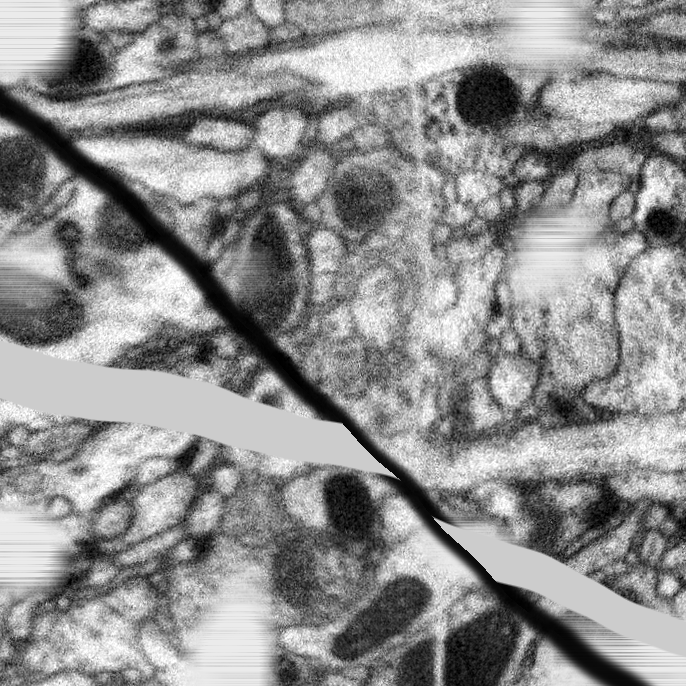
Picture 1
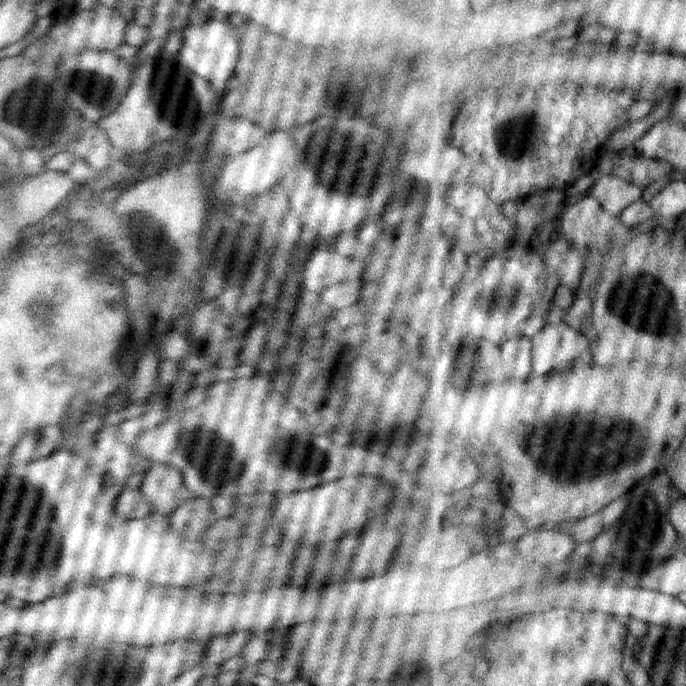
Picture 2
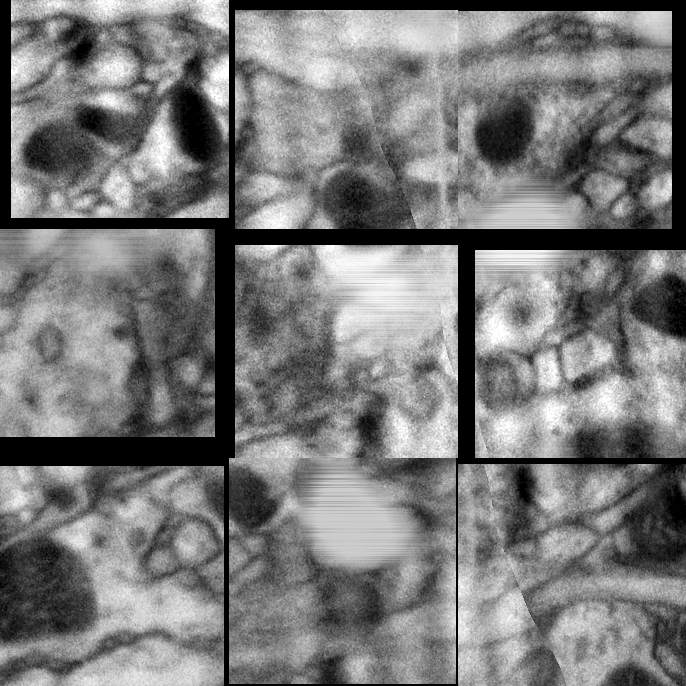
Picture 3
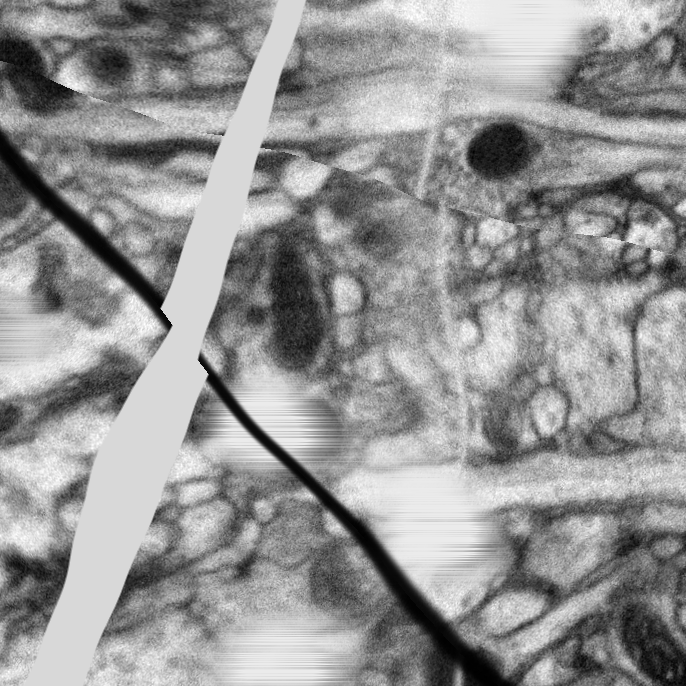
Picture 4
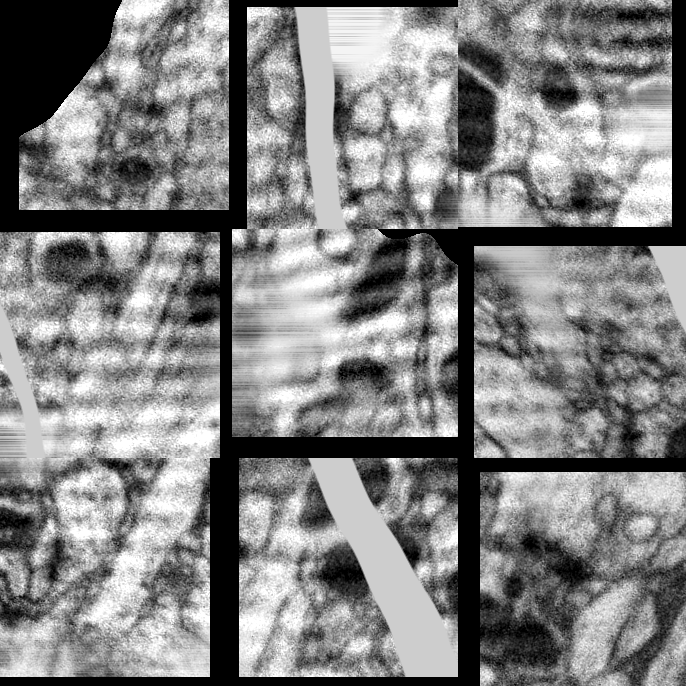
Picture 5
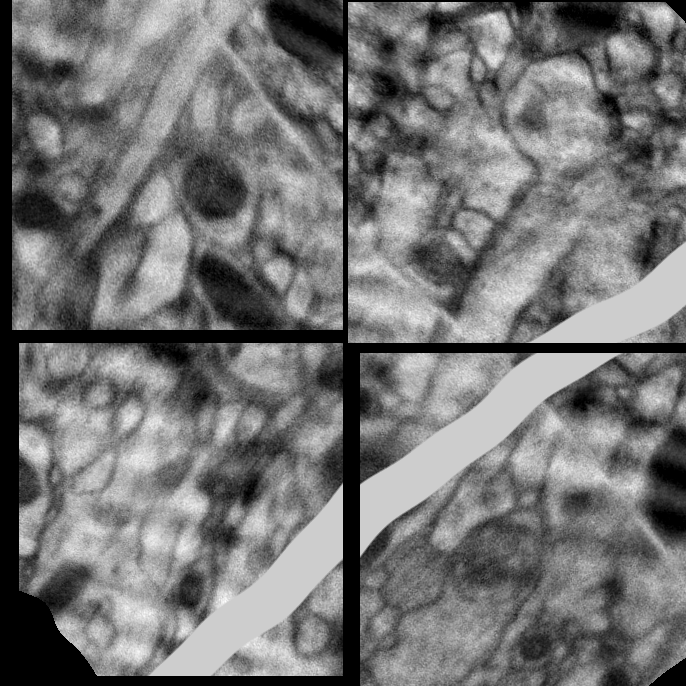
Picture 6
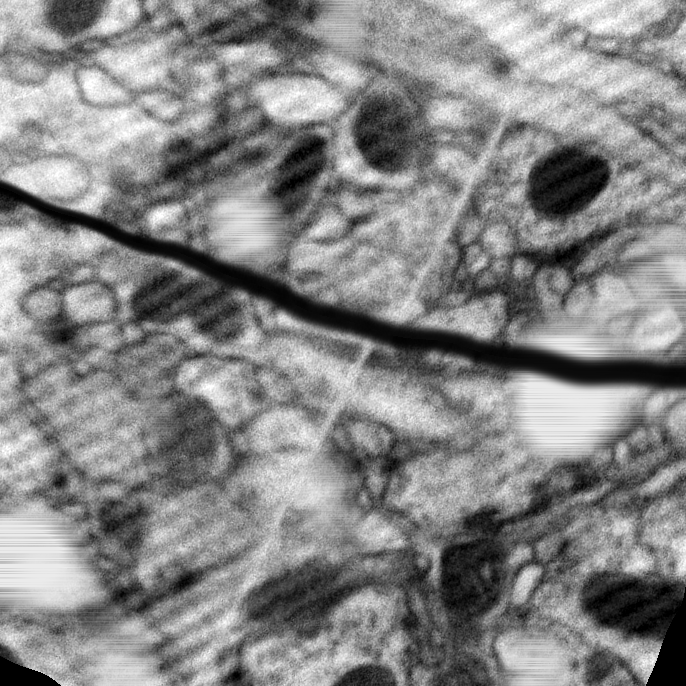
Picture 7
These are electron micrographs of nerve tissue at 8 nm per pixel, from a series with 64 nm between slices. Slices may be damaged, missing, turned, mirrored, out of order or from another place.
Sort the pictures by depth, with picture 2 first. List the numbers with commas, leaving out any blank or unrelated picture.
2, 3, 7, 6, 5, 4, 1

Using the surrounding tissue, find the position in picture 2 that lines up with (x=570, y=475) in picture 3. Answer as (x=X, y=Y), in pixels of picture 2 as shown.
(x=549, y=482)

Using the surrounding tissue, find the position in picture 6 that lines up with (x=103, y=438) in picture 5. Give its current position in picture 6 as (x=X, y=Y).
(x=204, y=0)

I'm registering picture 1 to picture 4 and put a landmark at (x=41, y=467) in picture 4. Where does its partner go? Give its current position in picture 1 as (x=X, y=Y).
(x=87, y=479)

